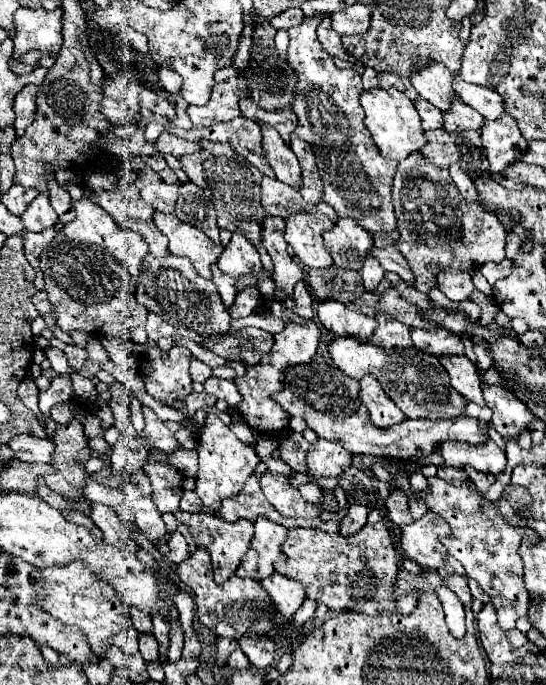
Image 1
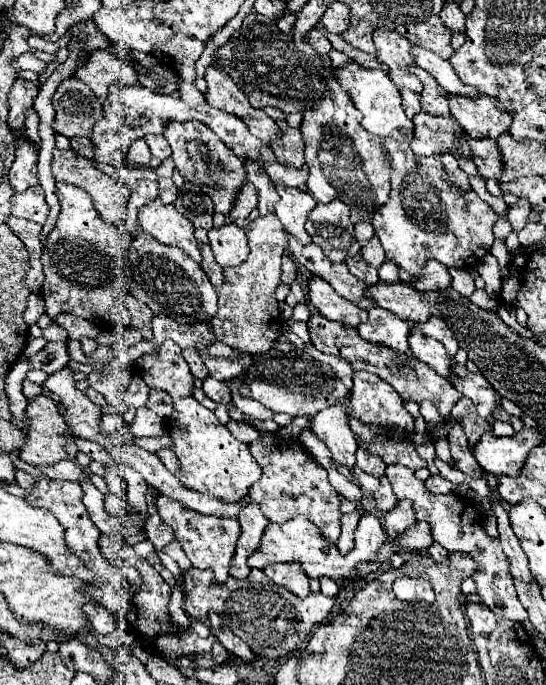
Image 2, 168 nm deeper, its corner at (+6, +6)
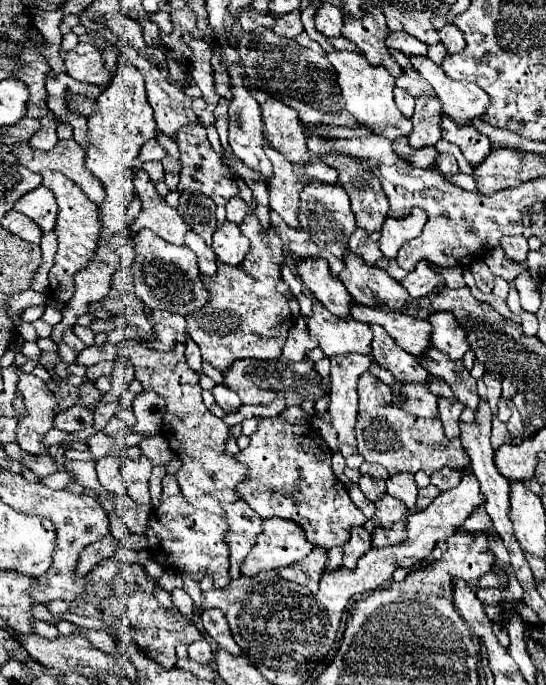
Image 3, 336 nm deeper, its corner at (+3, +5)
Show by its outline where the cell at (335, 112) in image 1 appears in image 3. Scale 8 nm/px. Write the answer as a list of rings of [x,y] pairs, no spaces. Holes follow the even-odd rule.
[[[337,154],[323,156],[321,160],[339,170],[339,184],[347,190],[351,198],[357,226],[367,232],[379,232],[387,218],[389,204],[373,172],[363,162]]]

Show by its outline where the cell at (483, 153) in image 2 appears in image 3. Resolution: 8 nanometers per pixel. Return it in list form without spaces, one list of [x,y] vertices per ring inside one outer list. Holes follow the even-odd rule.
[[[447,114],[441,116],[441,134],[451,144],[457,144],[471,166],[479,166],[491,150],[489,138],[471,126],[457,126]]]

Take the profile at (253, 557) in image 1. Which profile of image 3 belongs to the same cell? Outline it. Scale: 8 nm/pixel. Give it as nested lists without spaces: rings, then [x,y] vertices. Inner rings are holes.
[[[243,500],[223,508],[229,524],[225,534],[225,544],[229,546],[229,576],[239,578],[241,564],[253,548],[255,538],[261,534],[261,518],[249,506],[245,506]]]

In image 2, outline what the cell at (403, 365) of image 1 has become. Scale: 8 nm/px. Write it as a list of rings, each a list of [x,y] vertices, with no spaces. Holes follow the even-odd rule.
[[[312,315],[308,319],[308,331],[310,331],[312,345],[318,351],[346,359],[354,371],[370,371],[370,373],[378,375],[380,379],[384,379],[398,391],[398,395],[402,397],[404,403],[414,401],[420,405],[422,401],[430,401],[436,405],[438,413],[442,413],[442,417],[448,419],[454,403],[460,399],[460,393],[454,389],[454,385],[450,385],[448,379],[434,373],[434,369],[430,369],[430,365],[418,361],[414,355],[394,353],[394,349],[386,349],[382,345],[370,345],[370,341],[364,341],[354,327],[346,327],[342,323],[330,321],[322,315]]]

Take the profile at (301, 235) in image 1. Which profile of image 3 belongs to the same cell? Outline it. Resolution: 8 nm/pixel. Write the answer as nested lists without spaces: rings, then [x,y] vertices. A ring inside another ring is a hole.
[[[265,144],[265,154],[273,164],[273,178],[269,178],[269,202],[271,210],[275,210],[291,228],[299,228],[297,210],[299,210],[299,192],[303,190],[301,176],[295,172],[293,164]]]

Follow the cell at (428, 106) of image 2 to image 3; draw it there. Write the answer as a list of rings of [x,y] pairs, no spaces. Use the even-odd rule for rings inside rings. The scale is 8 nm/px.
[[[389,48],[389,52],[391,52],[391,56],[395,56],[395,60],[399,62],[399,66],[403,68],[403,74],[395,80],[395,84],[397,84],[399,88],[407,90],[407,92],[409,92],[411,96],[415,96],[415,98],[419,98],[419,96],[433,96],[433,88],[431,88],[429,82],[425,82],[425,80],[421,78],[421,74],[411,66],[409,58],[407,58],[405,54],[401,54],[399,50],[393,50],[393,48]]]

